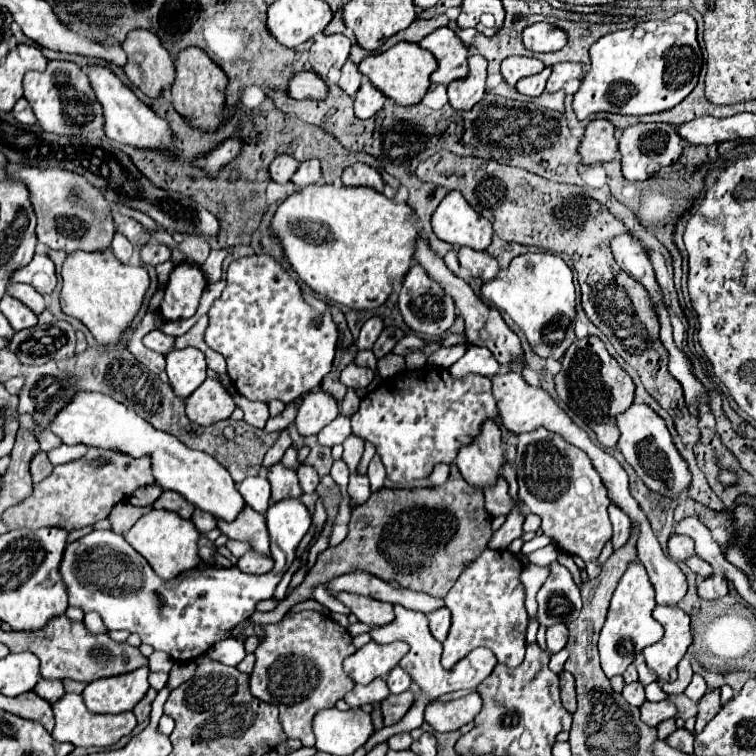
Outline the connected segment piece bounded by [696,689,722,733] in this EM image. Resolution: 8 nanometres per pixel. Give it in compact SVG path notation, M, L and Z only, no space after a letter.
M710 689L710 691L698 701L696 733L700 733L712 717L716 717L716 713L720 711L720 707L722 707L722 703L720 703L720 689Z

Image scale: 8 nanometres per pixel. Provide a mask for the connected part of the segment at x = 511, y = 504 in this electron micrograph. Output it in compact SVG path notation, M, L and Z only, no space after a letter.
M498 479L498 485L484 489L486 495L486 509L492 517L498 515L510 515L510 511L516 507L516 501L508 495L508 483L506 479Z

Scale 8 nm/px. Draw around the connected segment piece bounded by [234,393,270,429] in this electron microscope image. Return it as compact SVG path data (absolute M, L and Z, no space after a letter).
M240 393L234 395L234 401L236 405L244 411L244 421L252 427L258 427L258 429L264 429L270 413L268 413L268 405L266 403L250 403L246 401L246 397L242 397Z

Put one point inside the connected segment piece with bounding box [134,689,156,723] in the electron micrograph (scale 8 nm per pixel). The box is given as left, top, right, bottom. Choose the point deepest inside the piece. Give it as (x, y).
(142, 710)

